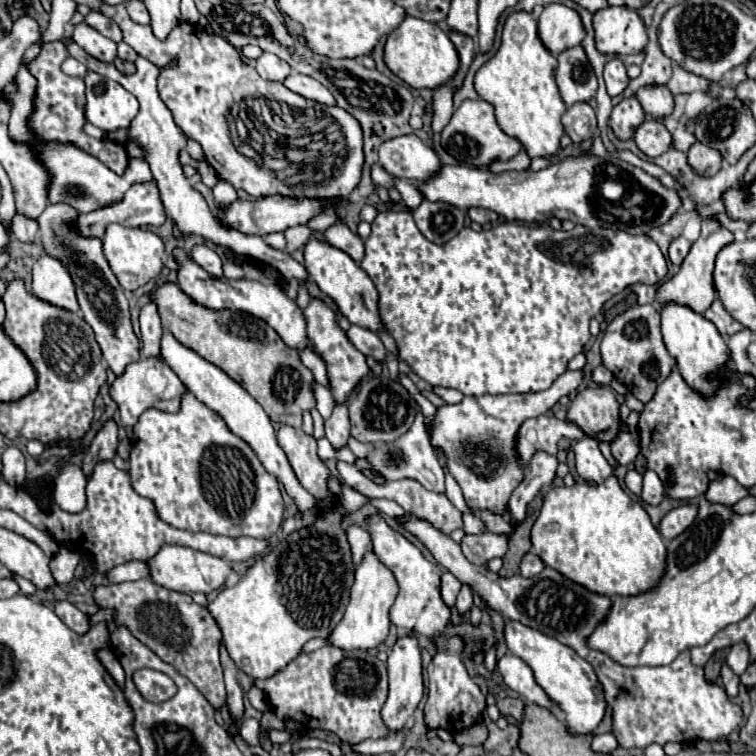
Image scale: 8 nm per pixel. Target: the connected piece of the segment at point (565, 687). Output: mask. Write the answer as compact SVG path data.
M507 621L505 641L513 655L521 657L535 673L535 681L545 689L545 693L557 703L557 707L567 715L571 733L591 733L607 711L605 693L597 681L595 669L579 657L571 647L563 645L555 637L543 635L537 629L529 629L519 621Z

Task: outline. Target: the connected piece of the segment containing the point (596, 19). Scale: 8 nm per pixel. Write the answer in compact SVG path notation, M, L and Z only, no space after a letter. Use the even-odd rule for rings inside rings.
M607 7L593 13L595 47L603 55L639 53L647 45L647 31L637 11Z

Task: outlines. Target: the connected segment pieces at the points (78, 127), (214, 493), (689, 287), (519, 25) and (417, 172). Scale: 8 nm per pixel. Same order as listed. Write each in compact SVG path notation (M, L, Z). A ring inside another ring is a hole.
M61 41L45 43L41 45L41 53L35 61L31 61L31 75L37 79L37 97L35 97L35 111L31 117L33 131L45 139L45 141L63 141L63 143L75 143L89 155L97 157L101 163L105 163L115 173L125 173L129 165L127 149L115 141L109 139L95 139L83 131L85 121L85 83L83 79L69 77L61 71L63 59L67 59L69 53Z
M191 393L183 397L181 411L175 415L157 409L141 413L139 421L133 425L131 441L129 475L133 487L141 497L153 501L157 515L175 529L193 533L207 531L225 537L271 537L279 529L283 521L283 497L277 479L263 469L253 449L235 437L223 419Z
M707 217L703 219L701 223L701 235L699 239L693 243L689 255L685 257L683 265L681 265L681 271L667 283L661 285L661 289L657 291L657 301L665 303L665 301L675 301L675 303L681 303L681 305L687 305L691 309L695 309L697 313L703 313L711 303L713 299L717 297L717 289L713 285L713 267L715 267L715 257L717 253L735 241L735 235L725 229L715 217Z
M521 11L507 17L499 51L475 75L477 95L493 105L501 131L517 139L531 159L553 157L559 151L565 133L561 123L565 103L561 101L555 83L555 67L557 59L543 47L533 15Z
M401 135L401 137L385 141L379 149L379 163L385 167L387 173L391 173L395 177L407 177L411 181L429 179L441 167L435 151L431 147L427 147L417 135Z

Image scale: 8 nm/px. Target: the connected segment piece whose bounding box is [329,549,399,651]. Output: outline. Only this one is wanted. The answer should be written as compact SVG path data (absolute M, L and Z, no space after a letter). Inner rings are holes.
M369 549L361 561L361 565L355 569L355 583L351 587L351 601L347 605L347 611L341 619L341 623L331 633L329 641L335 647L341 647L345 651L349 649L375 649L387 639L391 621L389 621L389 609L397 597L397 581L393 573L379 561L379 557Z

